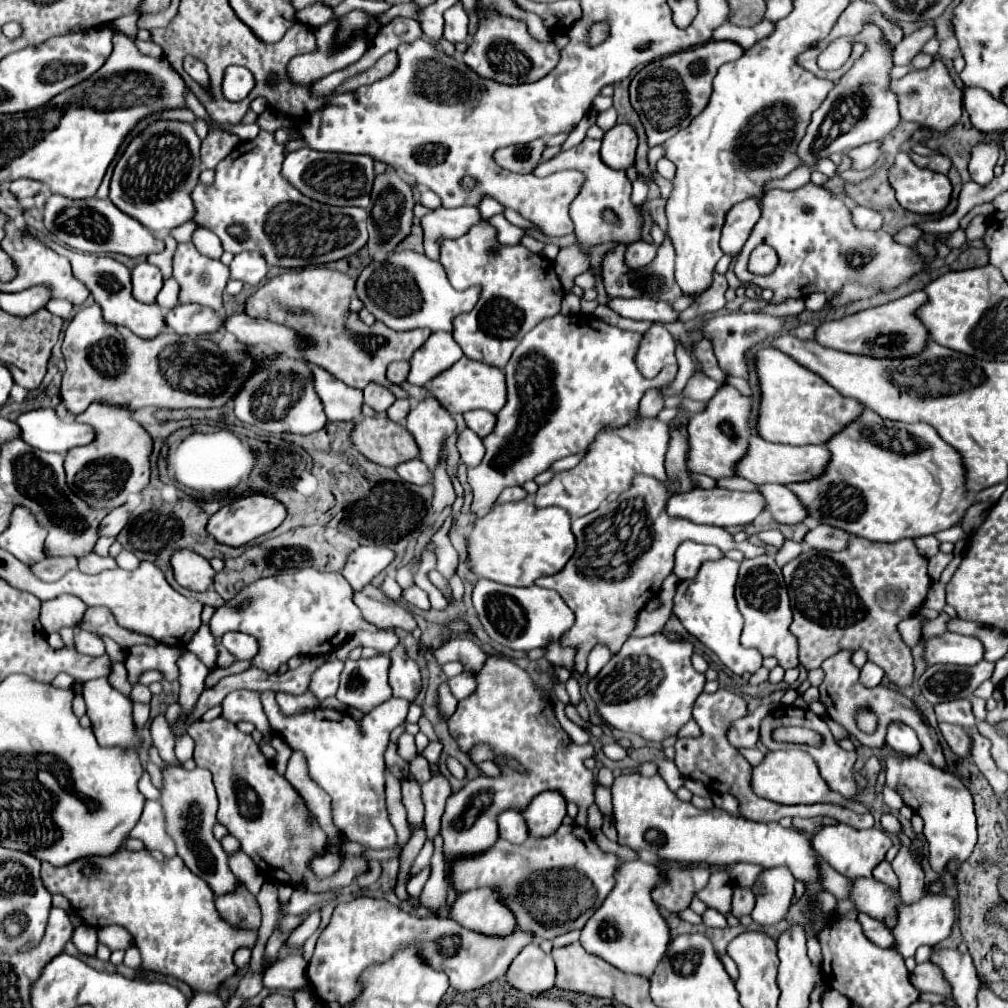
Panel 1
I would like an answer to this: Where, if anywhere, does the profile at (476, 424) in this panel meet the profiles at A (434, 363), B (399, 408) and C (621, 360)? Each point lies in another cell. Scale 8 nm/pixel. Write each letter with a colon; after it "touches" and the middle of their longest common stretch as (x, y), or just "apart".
A: apart
B: apart
C: touches (493, 428)

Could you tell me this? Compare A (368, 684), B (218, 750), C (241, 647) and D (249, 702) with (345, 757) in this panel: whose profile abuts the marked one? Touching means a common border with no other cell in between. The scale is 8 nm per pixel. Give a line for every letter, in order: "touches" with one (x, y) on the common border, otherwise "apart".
A: touches (379, 704)
B: touches (355, 841)
C: apart
D: touches (264, 712)

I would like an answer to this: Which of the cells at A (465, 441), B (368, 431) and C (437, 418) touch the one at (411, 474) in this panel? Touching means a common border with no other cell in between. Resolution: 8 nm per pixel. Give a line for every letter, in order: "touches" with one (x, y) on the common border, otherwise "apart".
A: apart
B: touches (406, 461)
C: touches (425, 464)

